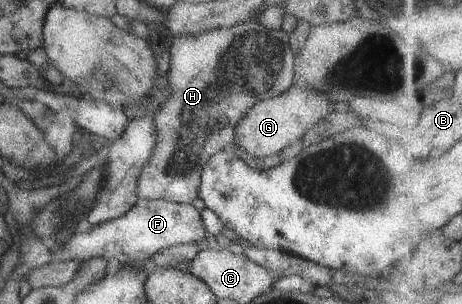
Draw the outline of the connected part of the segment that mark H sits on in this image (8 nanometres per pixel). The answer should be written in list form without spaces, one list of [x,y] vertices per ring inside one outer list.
[[[241,21],[231,28],[213,29],[199,36],[187,36],[186,39],[175,38],[170,49],[170,68],[166,74],[167,100],[153,117],[156,143],[138,178],[138,198],[192,203],[198,197],[204,164],[211,155],[233,145],[238,122],[255,103],[279,96],[294,84],[294,55],[290,33],[282,28],[268,30],[259,21]]]

